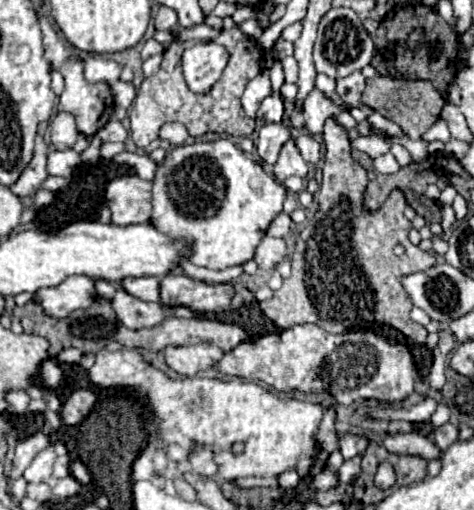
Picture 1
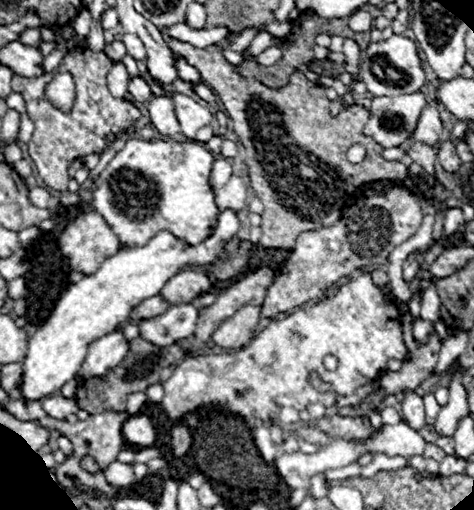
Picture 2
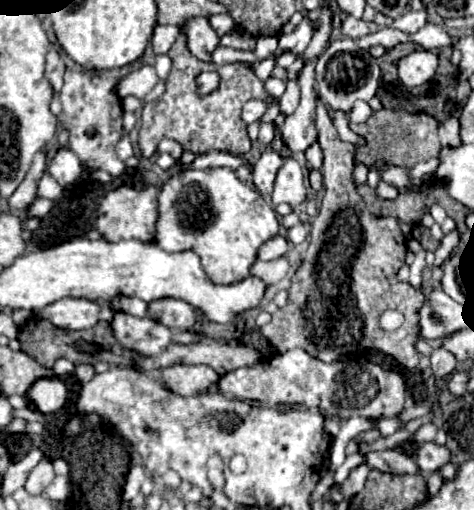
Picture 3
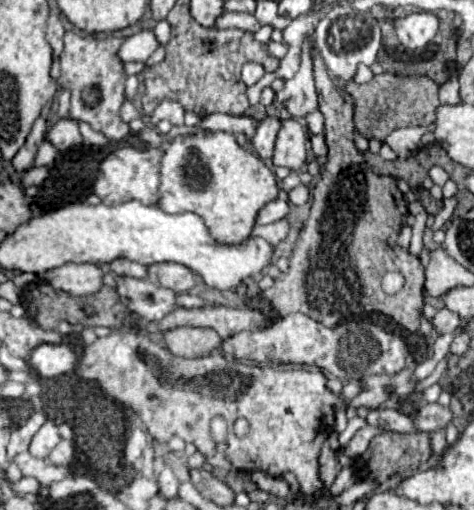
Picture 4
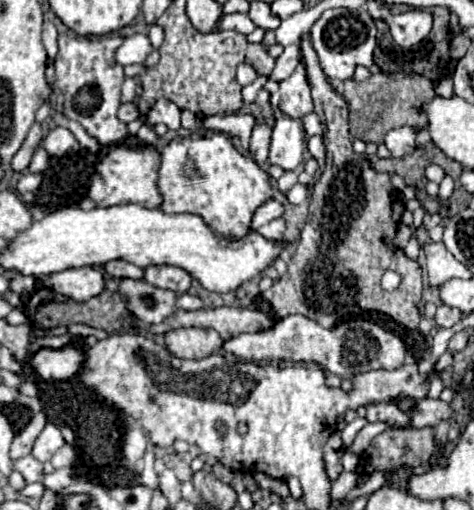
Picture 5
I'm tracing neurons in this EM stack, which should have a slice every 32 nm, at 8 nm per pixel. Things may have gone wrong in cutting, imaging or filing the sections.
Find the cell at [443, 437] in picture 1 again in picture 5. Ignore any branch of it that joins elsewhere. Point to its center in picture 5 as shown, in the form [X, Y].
[429, 413]

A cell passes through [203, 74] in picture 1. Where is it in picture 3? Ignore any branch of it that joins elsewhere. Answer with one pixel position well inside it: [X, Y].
[207, 82]

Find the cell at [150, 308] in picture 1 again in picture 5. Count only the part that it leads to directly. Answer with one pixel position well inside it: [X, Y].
[153, 305]

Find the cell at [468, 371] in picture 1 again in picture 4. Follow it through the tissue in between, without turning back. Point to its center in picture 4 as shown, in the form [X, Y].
[461, 344]

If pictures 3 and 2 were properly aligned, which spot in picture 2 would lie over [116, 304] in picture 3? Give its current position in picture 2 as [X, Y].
[135, 317]

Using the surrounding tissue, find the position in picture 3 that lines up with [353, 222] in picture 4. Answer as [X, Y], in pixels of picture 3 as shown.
[352, 260]

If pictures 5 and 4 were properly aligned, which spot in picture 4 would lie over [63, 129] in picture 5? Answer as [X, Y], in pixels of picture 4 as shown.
[67, 125]

